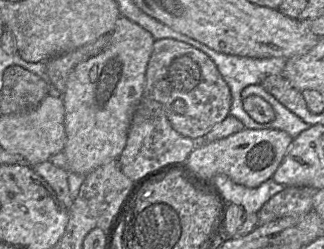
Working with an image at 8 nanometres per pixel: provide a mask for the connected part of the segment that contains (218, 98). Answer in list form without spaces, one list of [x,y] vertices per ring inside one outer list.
[[[170,38],[155,40],[146,72],[143,97],[159,102],[172,128],[182,136],[196,141],[196,145],[218,123],[230,116],[232,96],[217,66],[204,52]]]

